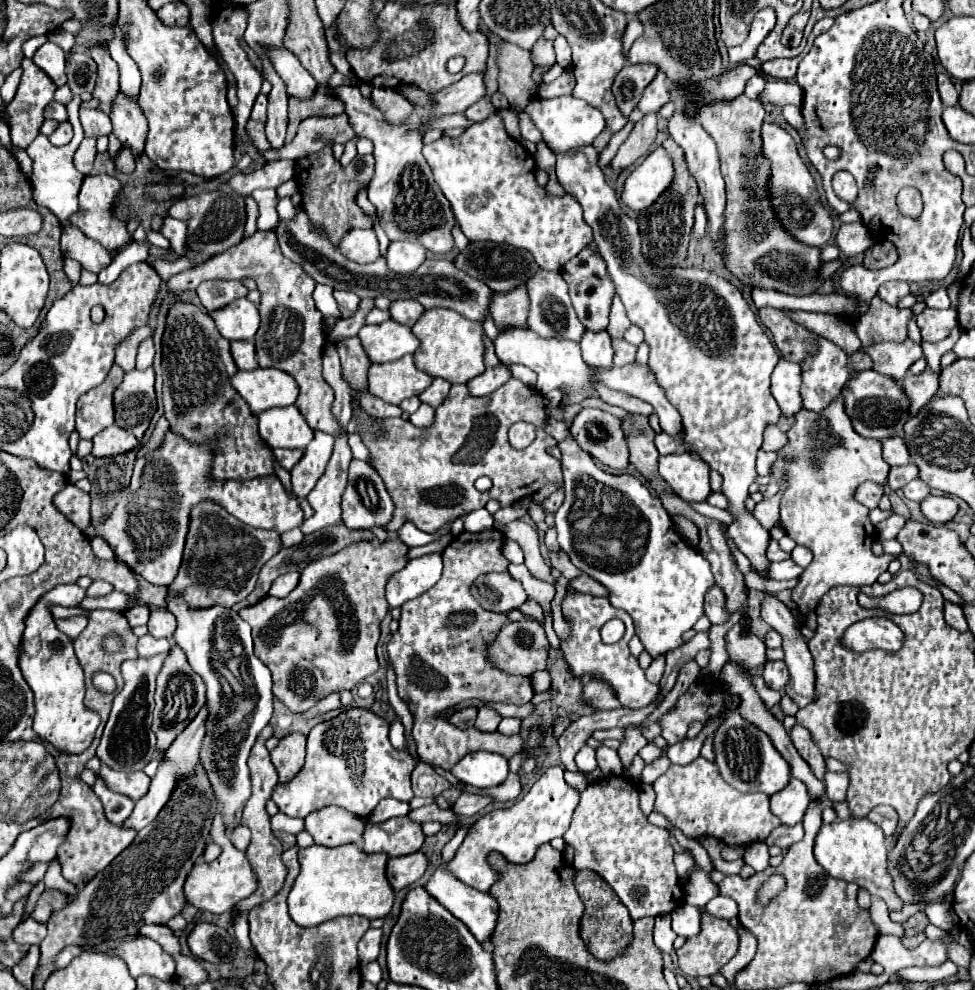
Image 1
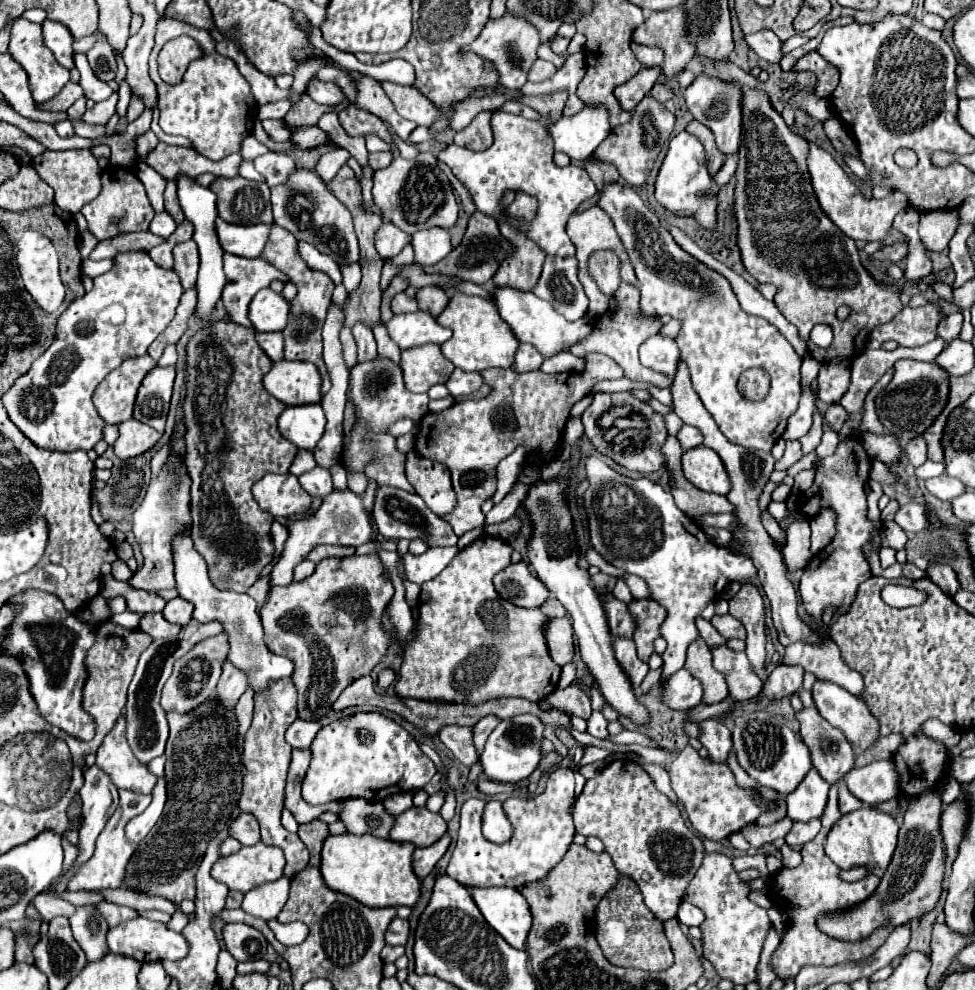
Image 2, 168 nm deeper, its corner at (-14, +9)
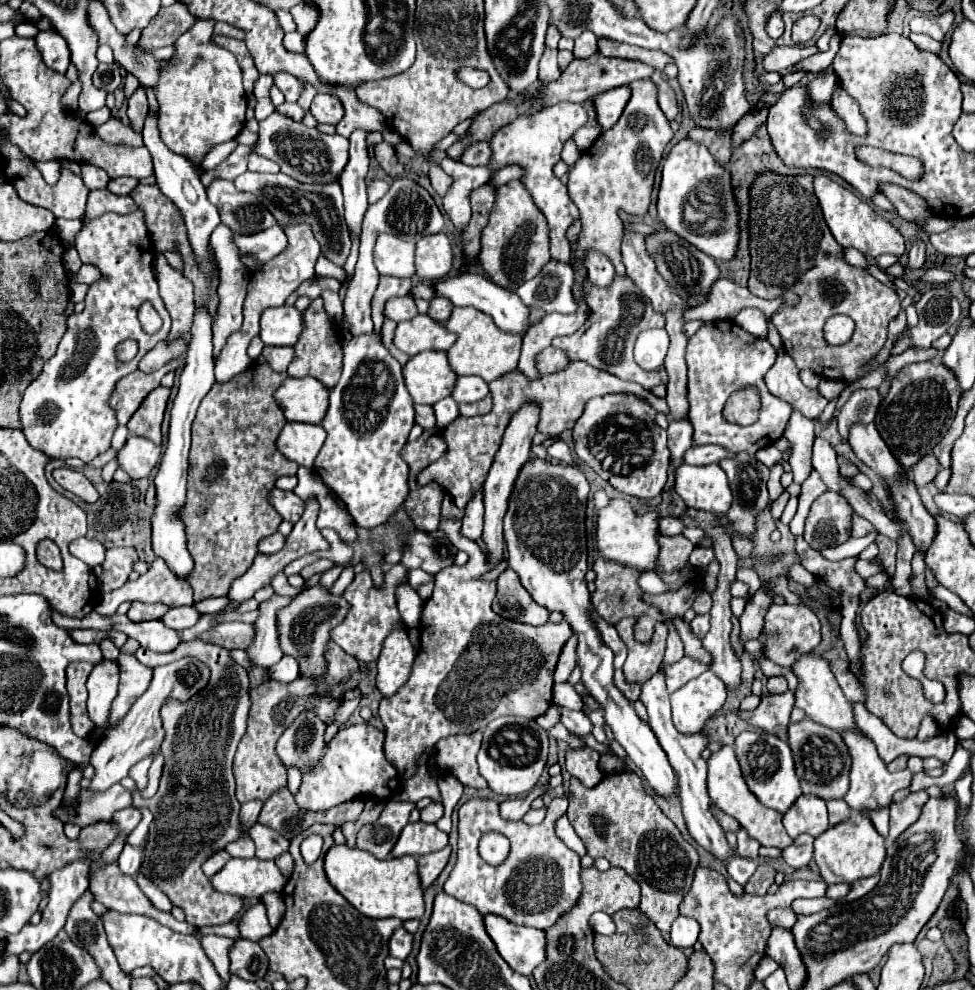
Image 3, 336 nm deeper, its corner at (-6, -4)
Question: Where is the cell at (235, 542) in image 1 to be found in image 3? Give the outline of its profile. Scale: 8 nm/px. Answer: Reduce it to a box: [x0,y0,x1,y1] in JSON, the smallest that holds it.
[182,364,298,602]

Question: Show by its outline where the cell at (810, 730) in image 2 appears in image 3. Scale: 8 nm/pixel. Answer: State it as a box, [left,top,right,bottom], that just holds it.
[788,720,850,800]

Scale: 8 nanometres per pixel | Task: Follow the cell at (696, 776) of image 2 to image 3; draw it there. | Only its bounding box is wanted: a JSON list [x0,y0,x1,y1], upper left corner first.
[710,804,740,834]

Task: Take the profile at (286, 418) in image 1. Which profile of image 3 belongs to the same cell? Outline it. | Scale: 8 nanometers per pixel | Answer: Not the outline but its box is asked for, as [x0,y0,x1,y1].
[276,422,326,468]

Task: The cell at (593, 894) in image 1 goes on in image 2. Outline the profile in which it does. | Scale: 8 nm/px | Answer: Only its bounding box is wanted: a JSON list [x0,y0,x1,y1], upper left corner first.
[596,877,674,971]

